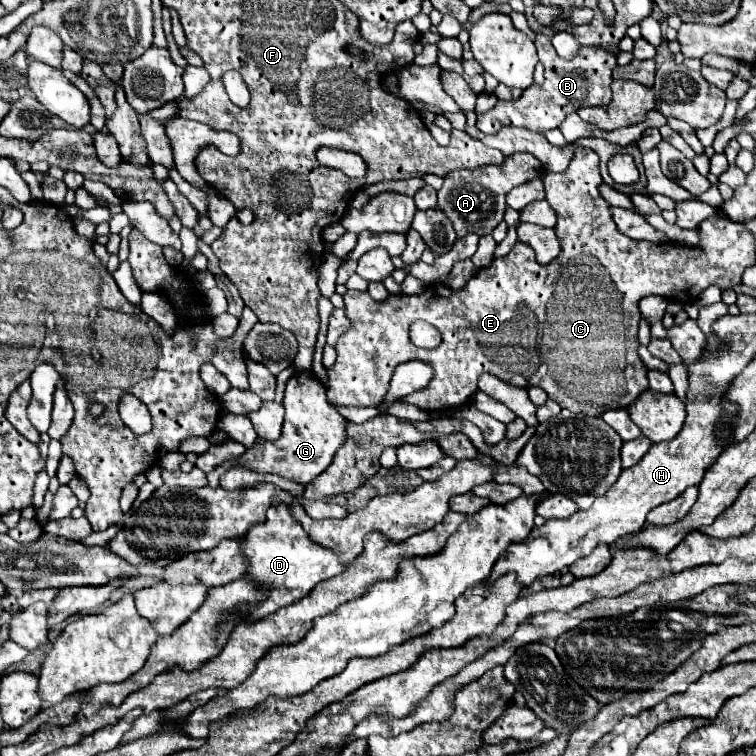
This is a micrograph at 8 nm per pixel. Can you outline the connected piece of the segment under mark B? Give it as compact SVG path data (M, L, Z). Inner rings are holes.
M538 34L536 48L538 48L540 62L546 66L546 82L542 86L532 84L528 90L524 90L524 94L518 100L498 102L486 114L478 114L476 128L480 132L496 134L504 126L518 126L518 128L526 128L526 130L544 134L546 130L558 128L560 122L568 114L578 112L580 108L608 106L608 102L612 98L612 90L610 90L612 70L616 68L616 56L614 54L588 46L588 48L580 48L578 56L574 56L572 60L564 60L556 54L554 46L550 44L550 38L544 36L544 34ZM538 98L540 98L540 104L538 104Z

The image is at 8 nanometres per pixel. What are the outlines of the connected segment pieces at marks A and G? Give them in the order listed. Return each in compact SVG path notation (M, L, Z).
M512 154L500 165L491 164L474 170L454 170L444 178L444 186L438 190L438 208L452 220L458 238L464 238L470 232L484 236L490 234L504 220L506 192L542 174L544 166L532 154Z
M296 372L286 384L284 408L286 408L286 420L282 436L272 442L256 438L256 442L250 448L246 448L242 456L238 456L236 460L226 460L220 466L216 466L216 470L208 472L206 474L208 486L218 488L218 478L226 472L226 468L234 464L244 464L248 468L254 468L256 472L272 472L292 482L300 482L302 486L314 482L314 478L328 468L336 450L346 440L346 420L338 414L334 406L328 404L324 384L312 372Z

